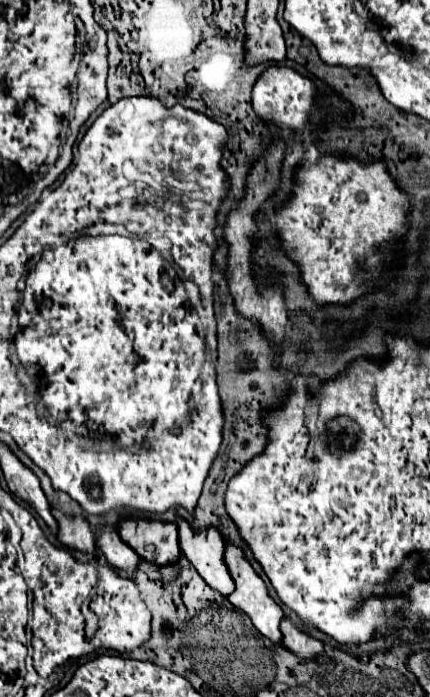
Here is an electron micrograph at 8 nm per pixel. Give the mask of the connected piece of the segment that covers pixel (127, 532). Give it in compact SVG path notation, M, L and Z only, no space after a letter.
M121 518L117 522L119 536L145 560L165 566L179 556L177 526L155 518Z

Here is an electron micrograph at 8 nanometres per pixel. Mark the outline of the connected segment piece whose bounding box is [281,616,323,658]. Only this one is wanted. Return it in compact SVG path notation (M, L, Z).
M283 616L283 620L281 620L281 634L283 634L285 648L293 650L297 656L311 658L311 656L323 652L323 642L309 636L301 628L297 628L287 616Z

